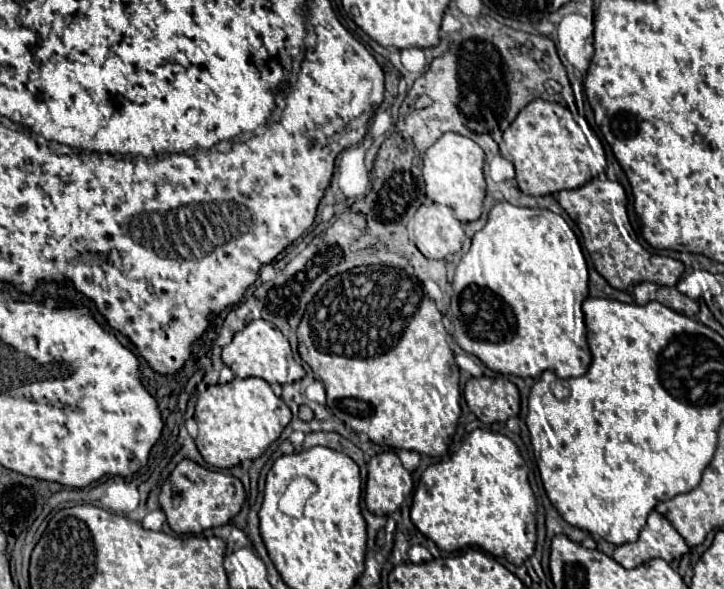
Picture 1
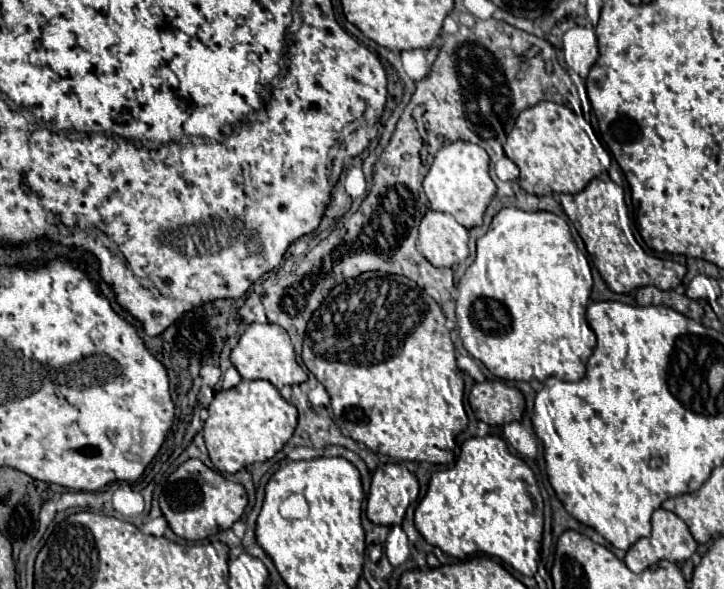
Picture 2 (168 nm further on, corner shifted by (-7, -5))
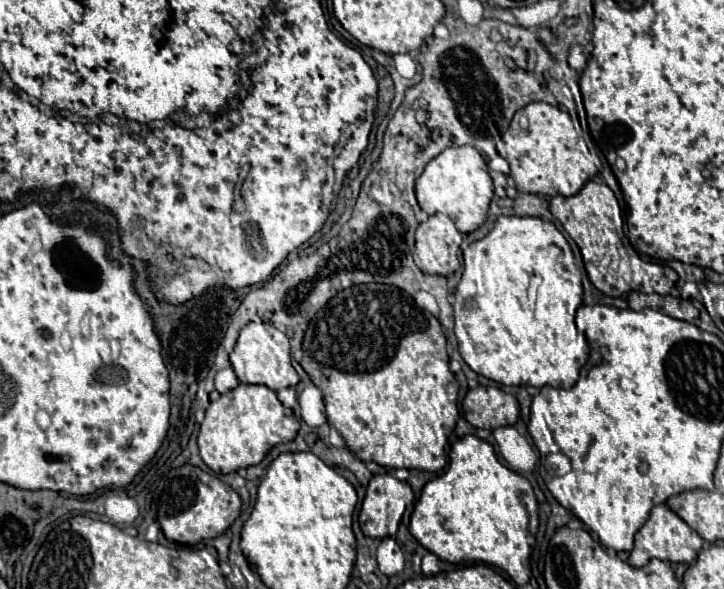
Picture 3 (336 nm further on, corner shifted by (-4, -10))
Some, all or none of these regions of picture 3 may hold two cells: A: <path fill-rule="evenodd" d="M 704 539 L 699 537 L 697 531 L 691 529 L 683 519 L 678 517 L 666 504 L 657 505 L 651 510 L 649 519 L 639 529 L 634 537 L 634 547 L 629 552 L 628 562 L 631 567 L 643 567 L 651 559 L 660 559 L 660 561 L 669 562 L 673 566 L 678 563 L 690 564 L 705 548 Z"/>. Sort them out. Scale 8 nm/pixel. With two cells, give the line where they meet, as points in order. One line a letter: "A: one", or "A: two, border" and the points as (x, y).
A: one

